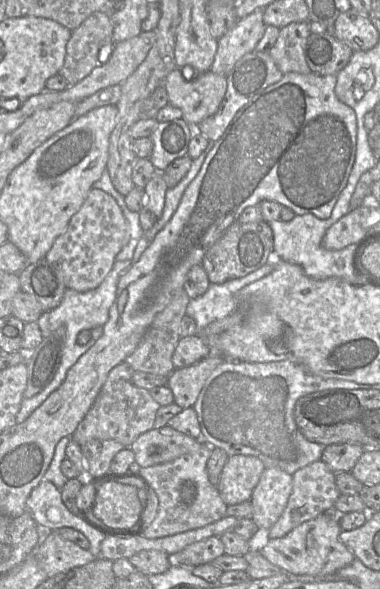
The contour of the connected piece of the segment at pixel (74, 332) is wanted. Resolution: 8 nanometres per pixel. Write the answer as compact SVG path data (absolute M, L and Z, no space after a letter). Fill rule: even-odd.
M105 169L99 180L94 182L93 188L101 189L111 195L121 208L124 217L126 218L129 229L129 241L116 256L116 261L110 273L103 282L95 289L87 292L78 292L73 289L66 289L61 303L50 310L49 312L49 335L52 333L59 334L64 339L63 354L57 372L51 382L38 394L23 399L21 408L16 415L16 424L24 422L31 413L37 409L47 398L54 392L64 381L68 370L77 362L77 360L95 343L96 340L90 339L85 345L80 345L77 342L77 336L82 330L91 330L95 327L103 327L108 321L109 310L117 297L118 280L132 265L132 258L139 240L144 234L144 230L139 223L139 213L131 211L125 202L125 197L120 194L112 184L110 175Z

